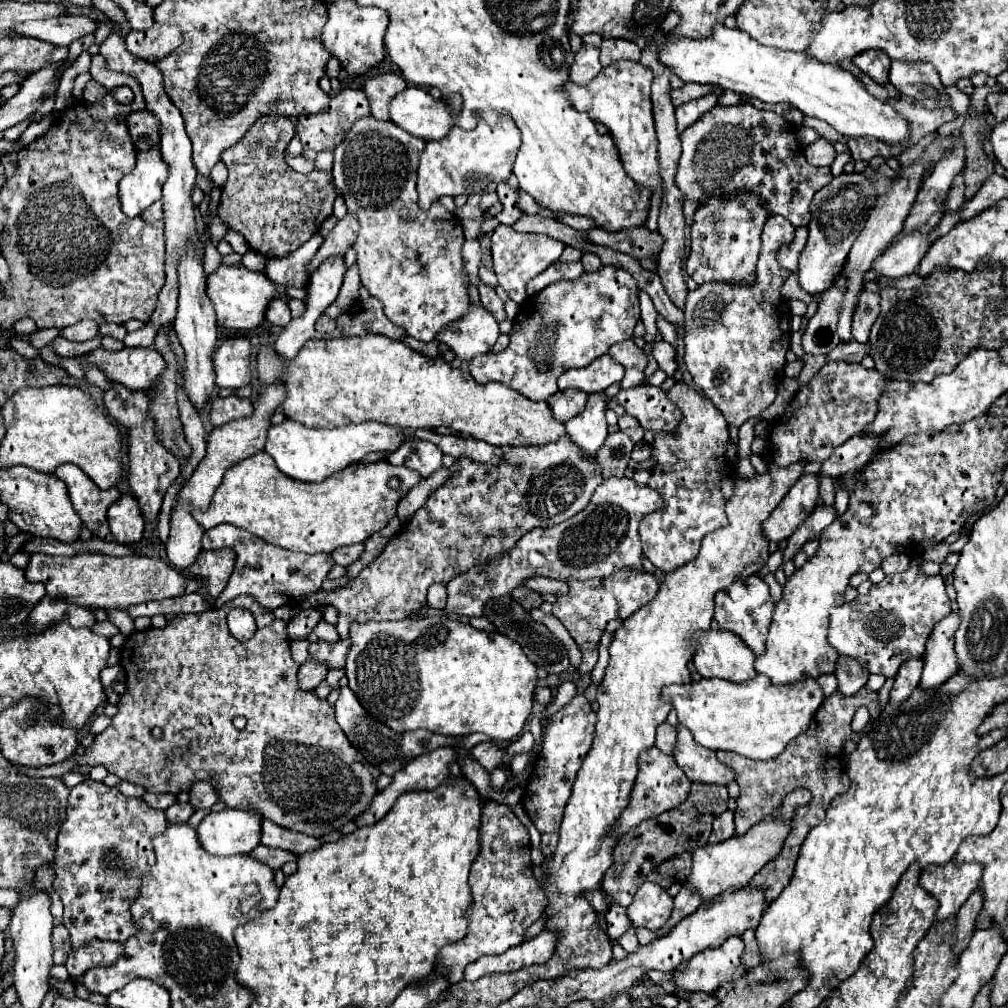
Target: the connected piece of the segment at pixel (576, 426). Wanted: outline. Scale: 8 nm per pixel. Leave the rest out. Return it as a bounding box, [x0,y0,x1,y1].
[566,392,608,460]

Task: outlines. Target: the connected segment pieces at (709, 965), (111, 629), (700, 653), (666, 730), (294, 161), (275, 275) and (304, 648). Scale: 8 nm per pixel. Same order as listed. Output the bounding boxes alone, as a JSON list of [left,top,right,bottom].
[[674,936,746,994],[92,620,118,638],[694,630,756,682],[656,722,676,754],[284,152,313,173],[264,234,323,288],[292,638,308,664]]

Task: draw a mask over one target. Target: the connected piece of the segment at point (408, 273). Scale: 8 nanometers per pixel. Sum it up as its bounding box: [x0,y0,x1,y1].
[332,116,470,342]

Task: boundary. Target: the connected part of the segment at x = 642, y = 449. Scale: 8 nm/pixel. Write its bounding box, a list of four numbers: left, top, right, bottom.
[631,440,652,462]

